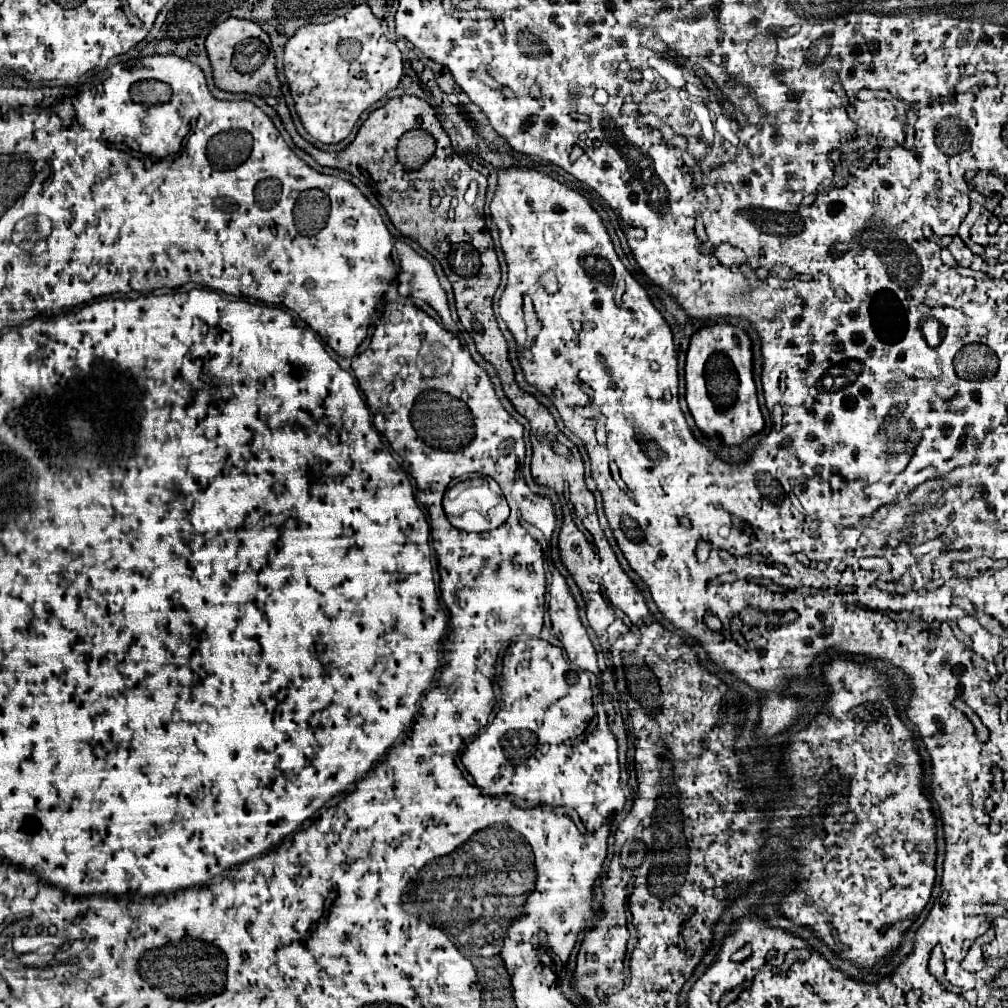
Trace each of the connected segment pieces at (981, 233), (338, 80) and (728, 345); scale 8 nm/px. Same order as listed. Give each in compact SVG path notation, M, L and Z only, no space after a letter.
M982 215L981 217L978 218L976 226L973 227L974 233L971 234L971 240L974 243L987 247L987 246L993 246L995 242L998 242L997 240L991 240L993 236L987 233L986 231L987 225L988 225L988 217Z
M358 4L348 14L334 18L328 24L306 24L298 28L284 46L284 74L306 132L322 144L336 144L352 132L366 108L398 86L402 78L402 52L384 36L380 20L372 14L368 4Z
M714 324L692 336L686 356L686 402L698 428L726 444L740 444L764 428L754 384L752 340L742 328Z

